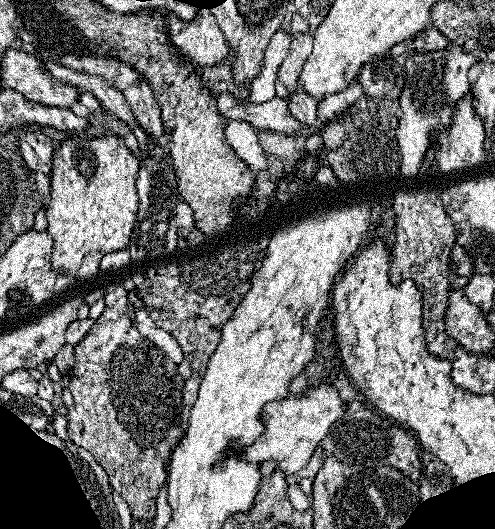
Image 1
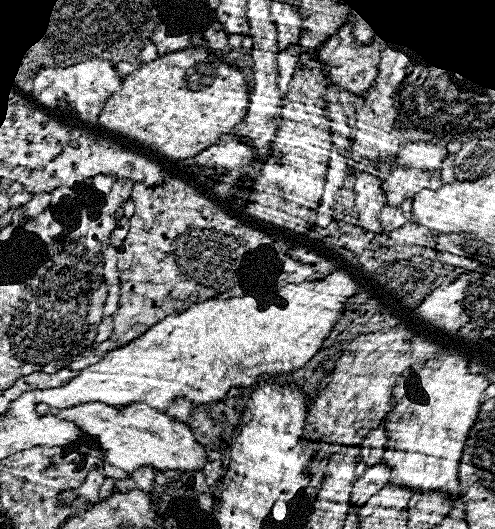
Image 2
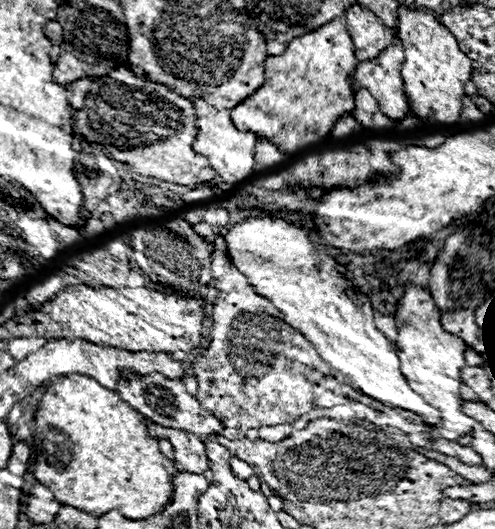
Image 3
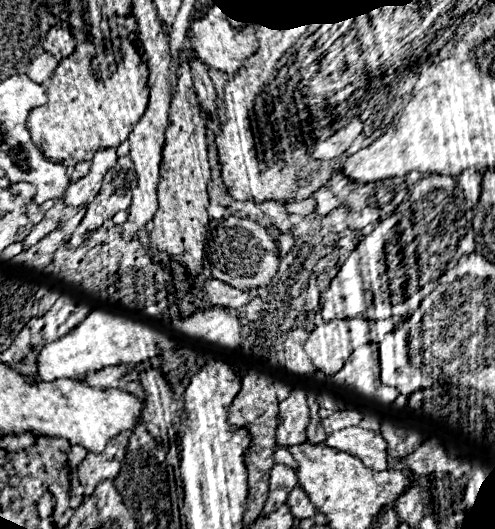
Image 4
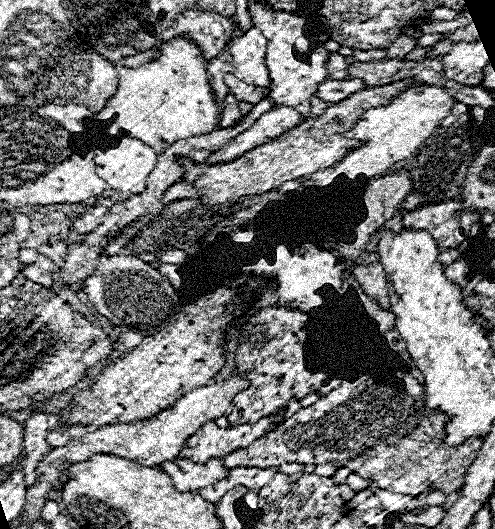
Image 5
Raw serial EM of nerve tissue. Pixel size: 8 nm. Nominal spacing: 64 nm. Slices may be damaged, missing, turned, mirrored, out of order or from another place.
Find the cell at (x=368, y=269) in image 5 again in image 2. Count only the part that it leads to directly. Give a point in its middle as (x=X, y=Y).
(x=182, y=409)

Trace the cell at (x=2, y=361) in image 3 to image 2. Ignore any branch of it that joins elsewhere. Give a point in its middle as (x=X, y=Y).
(x=288, y=26)

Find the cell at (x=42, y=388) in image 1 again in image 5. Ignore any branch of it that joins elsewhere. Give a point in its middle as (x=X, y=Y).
(x=366, y=500)

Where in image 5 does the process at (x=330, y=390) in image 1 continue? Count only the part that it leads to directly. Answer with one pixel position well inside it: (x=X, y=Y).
(x=466, y=381)

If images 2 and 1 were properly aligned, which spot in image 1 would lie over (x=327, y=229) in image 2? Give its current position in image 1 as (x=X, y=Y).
(x=276, y=174)

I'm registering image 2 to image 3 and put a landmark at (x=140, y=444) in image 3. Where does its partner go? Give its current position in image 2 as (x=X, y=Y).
(x=159, y=139)

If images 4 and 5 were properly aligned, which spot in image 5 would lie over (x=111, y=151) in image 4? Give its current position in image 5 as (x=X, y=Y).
(x=178, y=474)

